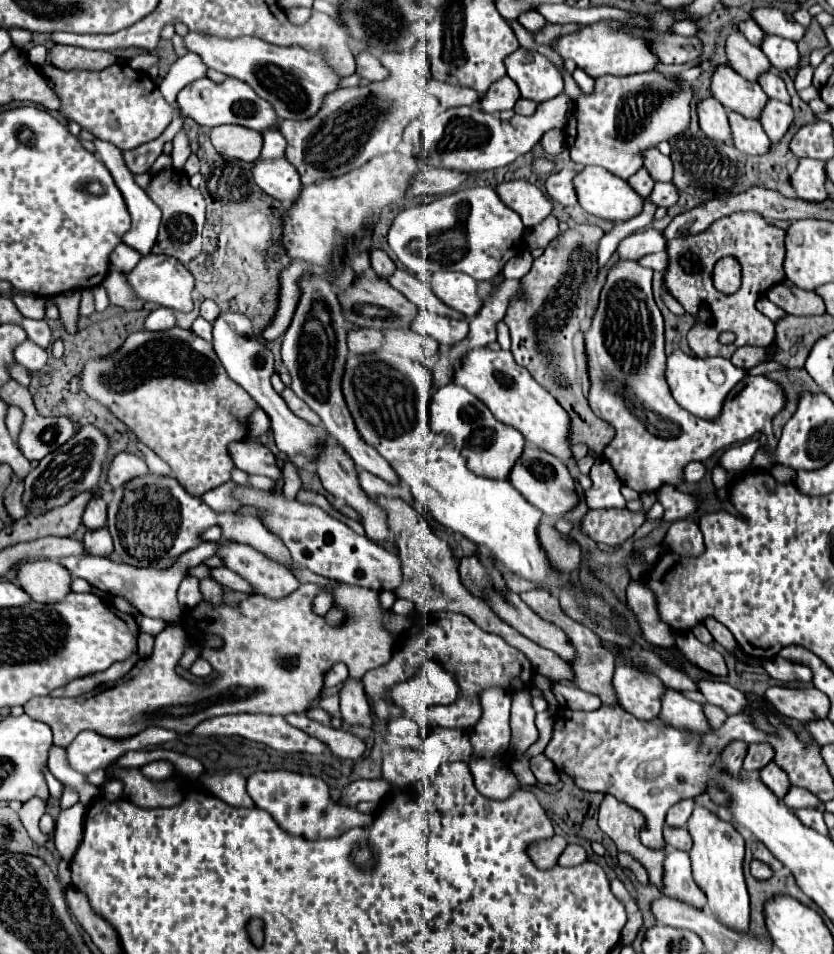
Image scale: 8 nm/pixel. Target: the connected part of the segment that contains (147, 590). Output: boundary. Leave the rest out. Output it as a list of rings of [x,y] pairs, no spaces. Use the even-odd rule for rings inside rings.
[[[223,540],[223,542],[201,542],[199,548],[193,548],[193,550],[181,554],[169,568],[135,568],[135,566],[129,566],[129,564],[119,564],[115,560],[97,558],[97,556],[83,556],[83,560],[79,560],[77,556],[69,556],[69,558],[61,558],[61,564],[71,572],[71,576],[79,576],[79,578],[91,582],[95,588],[99,588],[103,592],[123,596],[141,614],[145,614],[149,618],[173,622],[173,620],[181,618],[181,608],[179,608],[179,602],[177,602],[177,588],[179,588],[181,580],[189,574],[191,568],[205,562],[223,544],[227,544],[227,540]]]

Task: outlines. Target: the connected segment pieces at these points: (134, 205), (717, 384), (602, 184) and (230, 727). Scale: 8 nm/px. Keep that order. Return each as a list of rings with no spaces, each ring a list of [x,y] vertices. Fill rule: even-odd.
[[[95,138],[93,144],[95,144],[95,148],[97,148],[97,156],[101,158],[101,162],[107,166],[107,170],[109,170],[111,176],[115,178],[117,188],[121,190],[121,194],[123,194],[123,198],[125,198],[125,202],[127,202],[131,220],[133,220],[131,230],[123,236],[123,242],[145,256],[145,254],[151,252],[151,248],[153,248],[153,244],[155,244],[157,230],[159,230],[159,222],[161,222],[161,210],[159,210],[159,206],[147,196],[147,192],[137,186],[137,182],[135,182],[135,178],[133,178],[133,172],[127,168],[127,164],[125,164],[125,160],[123,160],[123,152],[117,150],[115,144],[111,144],[111,142],[107,142],[107,140],[101,140],[101,138]]]
[[[681,350],[673,352],[667,358],[667,380],[673,398],[677,400],[679,406],[689,410],[691,414],[705,418],[705,420],[715,420],[721,416],[723,404],[727,394],[747,376],[747,370],[735,368],[729,360],[725,358],[695,358],[689,354],[683,354]]]
[[[599,166],[583,168],[577,174],[577,198],[583,210],[587,210],[589,214],[613,222],[627,222],[643,212],[643,198],[629,186],[629,182]]]
[[[229,714],[229,716],[217,716],[201,722],[195,730],[195,736],[243,736],[253,742],[267,744],[273,750],[281,752],[305,752],[305,754],[321,754],[325,744],[317,738],[311,738],[309,734],[293,728],[285,722],[283,716],[269,716],[269,714]]]

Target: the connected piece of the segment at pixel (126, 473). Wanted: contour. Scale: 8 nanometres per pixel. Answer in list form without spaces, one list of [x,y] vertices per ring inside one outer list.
[[[121,452],[109,464],[107,480],[113,488],[117,488],[117,486],[123,486],[137,476],[147,476],[147,474],[149,474],[149,468],[141,458],[133,456],[133,454],[127,454],[127,452]]]

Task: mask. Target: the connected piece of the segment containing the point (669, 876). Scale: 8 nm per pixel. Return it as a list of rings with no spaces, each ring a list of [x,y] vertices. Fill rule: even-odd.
[[[671,850],[665,858],[665,892],[669,898],[681,898],[689,904],[695,904],[697,908],[707,904],[705,892],[697,888],[697,882],[693,880],[689,854],[683,850]]]

